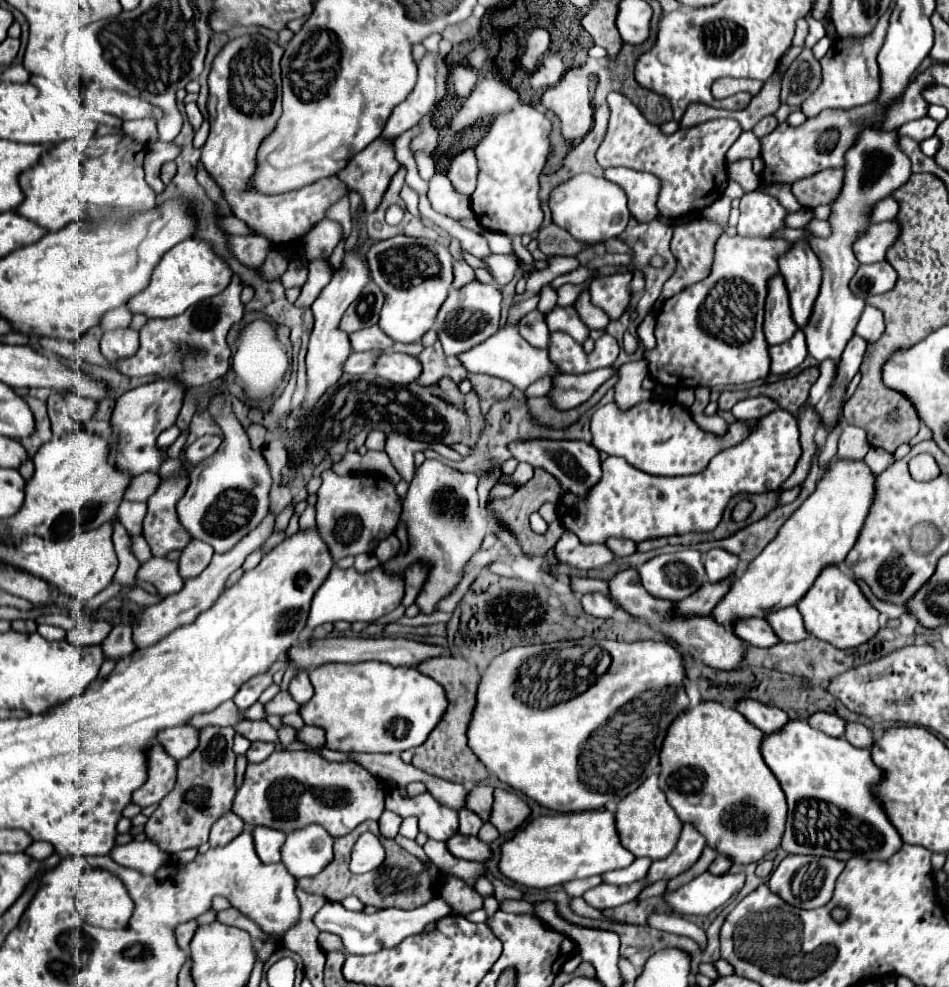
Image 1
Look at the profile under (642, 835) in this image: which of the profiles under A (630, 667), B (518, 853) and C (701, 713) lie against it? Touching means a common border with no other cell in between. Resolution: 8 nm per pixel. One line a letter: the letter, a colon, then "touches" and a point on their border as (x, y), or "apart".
A: touches (637, 787)
B: touches (620, 838)
C: touches (667, 800)

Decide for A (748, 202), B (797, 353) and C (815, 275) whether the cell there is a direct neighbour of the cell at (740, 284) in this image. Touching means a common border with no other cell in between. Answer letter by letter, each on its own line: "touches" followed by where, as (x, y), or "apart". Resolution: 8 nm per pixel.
A: touches (754, 237)
B: touches (769, 358)
C: touches (782, 256)

